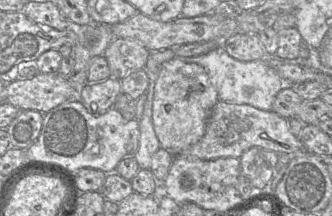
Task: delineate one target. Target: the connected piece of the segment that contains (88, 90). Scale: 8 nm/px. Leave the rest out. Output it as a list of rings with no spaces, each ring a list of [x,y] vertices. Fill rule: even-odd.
[[[109,77],[104,81],[87,83],[75,98],[82,102],[89,113],[98,116],[113,107],[121,93],[121,80]]]

